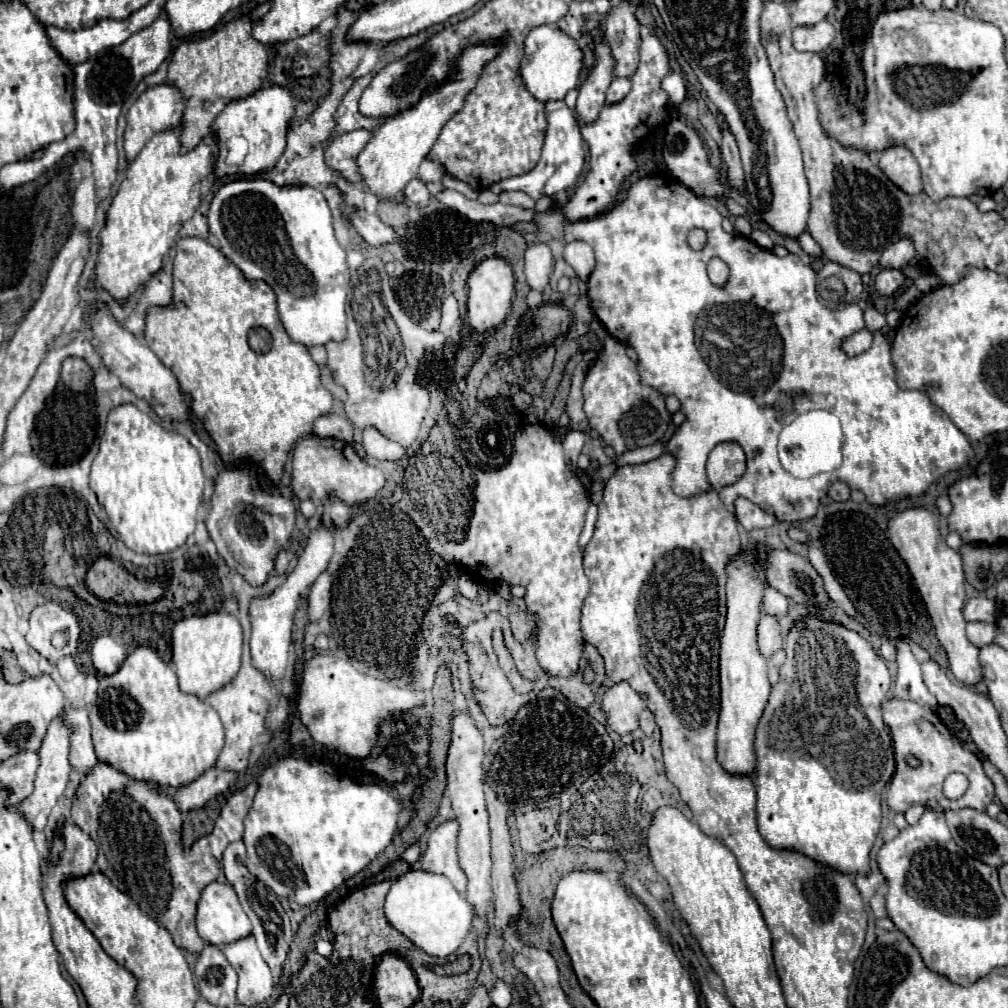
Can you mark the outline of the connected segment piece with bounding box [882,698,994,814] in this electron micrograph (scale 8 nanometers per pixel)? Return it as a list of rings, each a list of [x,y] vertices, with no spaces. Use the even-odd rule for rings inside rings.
[[[892,698],[892,700],[882,702],[882,716],[884,716],[884,724],[888,724],[892,732],[892,746],[894,746],[894,756],[896,756],[896,772],[886,792],[886,802],[894,812],[904,814],[912,804],[924,804],[926,808],[936,810],[936,812],[958,810],[958,808],[974,808],[980,812],[986,810],[986,806],[994,800],[992,780],[986,776],[978,756],[962,748],[958,738],[944,726],[944,722],[938,718],[936,712],[926,710],[910,700]],[[908,754],[918,756],[922,760],[922,766],[910,768],[906,764]],[[952,772],[962,772],[970,780],[970,788],[958,800],[948,800],[942,794],[942,782]]]

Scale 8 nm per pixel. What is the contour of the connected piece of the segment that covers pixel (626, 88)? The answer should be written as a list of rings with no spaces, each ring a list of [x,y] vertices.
[[[614,78],[608,92],[606,92],[606,102],[608,104],[614,104],[614,102],[620,102],[628,92],[630,92],[630,80],[628,78]]]

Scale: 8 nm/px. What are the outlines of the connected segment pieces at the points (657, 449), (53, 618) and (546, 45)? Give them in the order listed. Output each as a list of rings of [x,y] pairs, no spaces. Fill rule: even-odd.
[[[656,442],[652,446],[646,446],[646,448],[636,448],[632,452],[626,452],[622,458],[614,456],[614,452],[610,448],[606,448],[606,454],[618,464],[618,466],[624,466],[624,464],[642,464],[642,462],[650,462],[654,458],[658,458],[660,454],[664,452],[664,444]]]
[[[46,602],[32,612],[26,642],[48,662],[56,664],[64,656],[74,656],[78,638],[78,620],[60,604]]]
[[[552,24],[534,28],[524,42],[524,62],[520,66],[520,74],[524,78],[524,84],[528,86],[528,90],[540,100],[540,102],[548,102],[548,100],[562,100],[566,96],[568,90],[576,88],[578,84],[578,76],[582,70],[582,50],[576,44],[574,38],[570,38],[566,32],[558,30]]]

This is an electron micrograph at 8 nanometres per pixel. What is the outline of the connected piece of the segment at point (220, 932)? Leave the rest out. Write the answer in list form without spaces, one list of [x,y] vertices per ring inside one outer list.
[[[210,882],[202,890],[202,896],[198,900],[198,912],[196,912],[196,928],[198,928],[198,934],[202,936],[202,940],[206,944],[214,944],[214,946],[224,946],[224,944],[236,942],[236,940],[252,934],[250,920],[248,920],[246,912],[242,910],[242,904],[238,902],[234,888],[228,882],[226,884]]]

